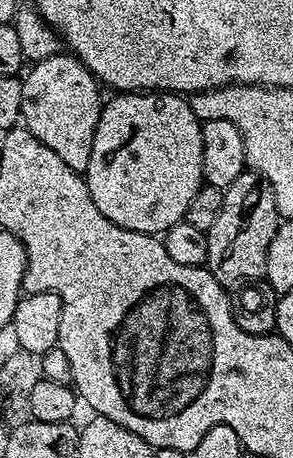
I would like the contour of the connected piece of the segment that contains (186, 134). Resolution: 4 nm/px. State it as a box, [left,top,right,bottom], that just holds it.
[83,91,203,237]

